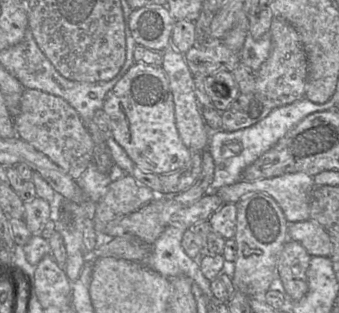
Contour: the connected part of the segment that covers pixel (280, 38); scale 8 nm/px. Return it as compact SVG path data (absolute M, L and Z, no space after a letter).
M274 17L269 32L270 54L256 73L251 92L239 94L230 106L220 113L220 130L237 131L250 127L264 119L275 108L301 100L305 96L308 73L307 56L296 28L282 18Z

